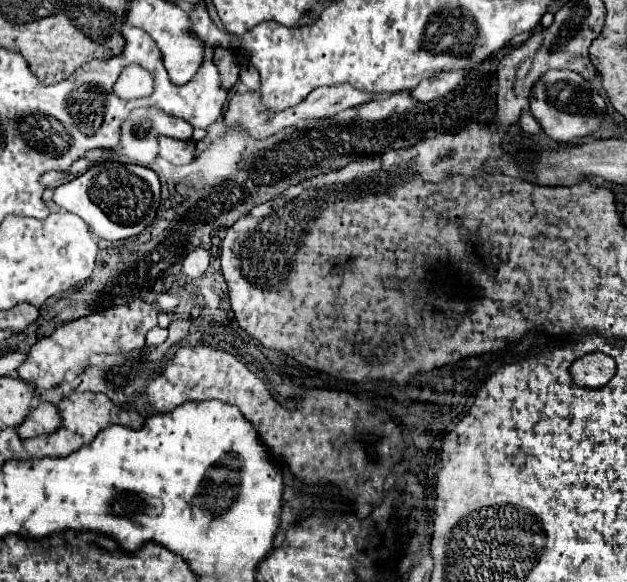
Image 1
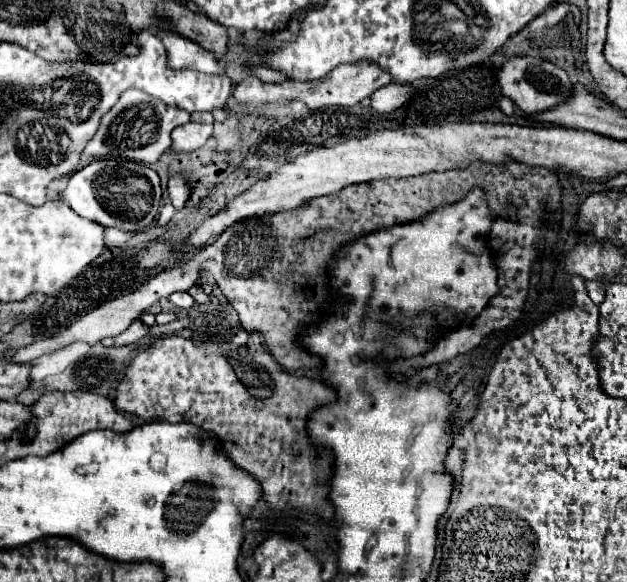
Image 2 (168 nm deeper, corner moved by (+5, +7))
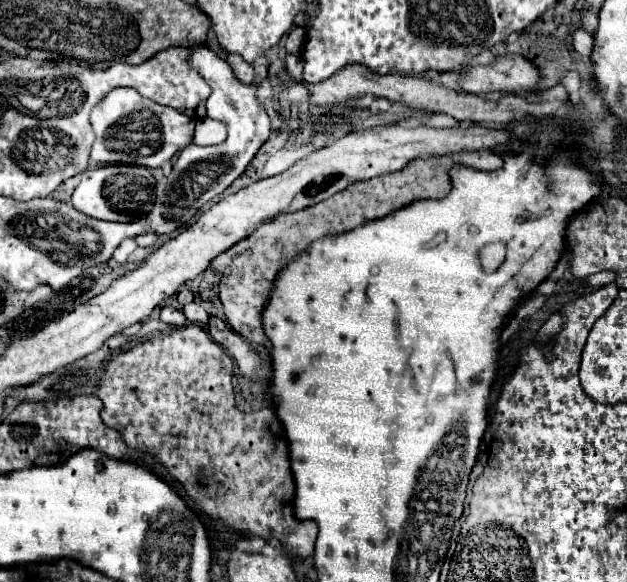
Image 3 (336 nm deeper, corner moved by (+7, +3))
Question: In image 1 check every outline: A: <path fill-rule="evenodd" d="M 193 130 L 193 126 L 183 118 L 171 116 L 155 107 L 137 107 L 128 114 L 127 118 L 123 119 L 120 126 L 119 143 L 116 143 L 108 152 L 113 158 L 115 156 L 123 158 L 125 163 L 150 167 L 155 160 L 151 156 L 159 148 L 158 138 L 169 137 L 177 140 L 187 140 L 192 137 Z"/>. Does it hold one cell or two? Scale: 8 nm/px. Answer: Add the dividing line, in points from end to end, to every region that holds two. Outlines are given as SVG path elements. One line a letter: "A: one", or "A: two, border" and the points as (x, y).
A: one

